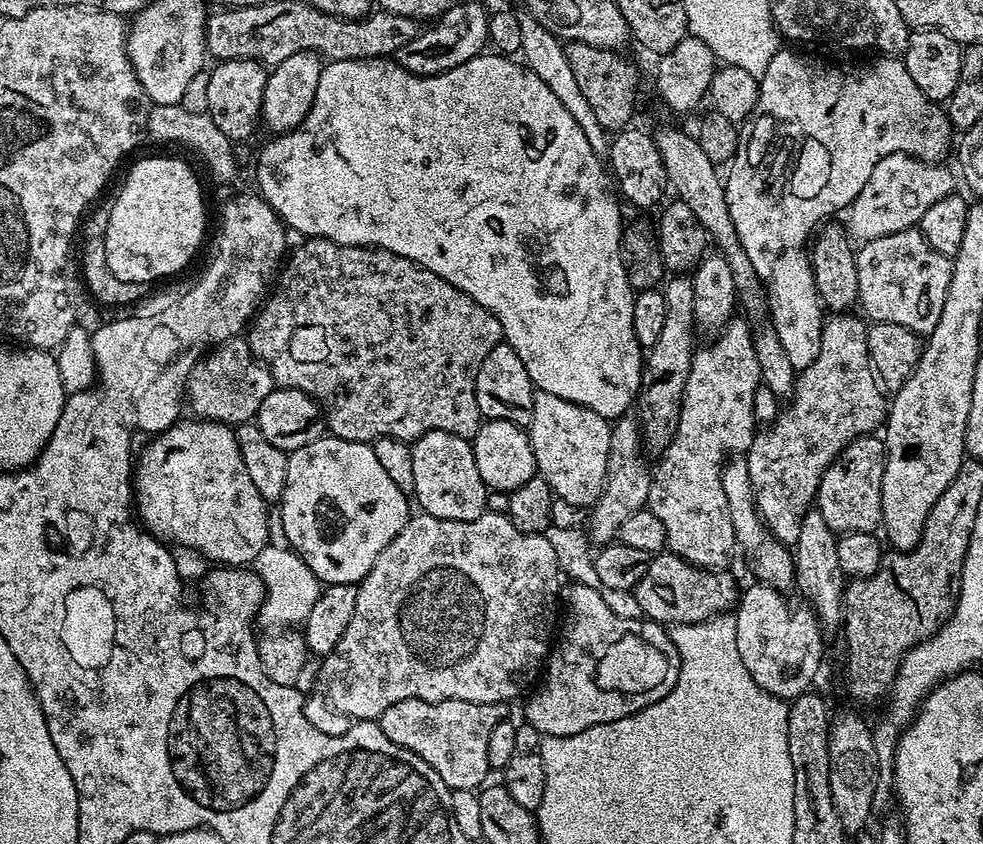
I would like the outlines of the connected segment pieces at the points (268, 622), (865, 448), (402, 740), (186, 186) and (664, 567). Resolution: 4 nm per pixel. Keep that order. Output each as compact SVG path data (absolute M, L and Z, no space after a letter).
M276 542L269 543L262 554L258 554L254 568L260 573L264 583L264 602L258 613L259 623L264 623L268 630L292 630L303 625L322 593L320 579L316 577L314 570L306 566L298 553L287 546L279 548Z
M879 435L860 436L838 454L830 467L825 468L816 491L814 506L822 514L826 526L837 534L845 532L875 533L884 523L882 518L882 474L884 473L884 442Z
M406 698L406 702L394 702L394 706L387 708L381 714L378 723L382 734L386 734L390 742L407 748L409 753L422 757L424 763L438 774L438 778L446 782L449 790L476 790L489 779L487 778L490 775L490 769L486 758L486 741L490 738L490 730L494 730L498 722L506 719L504 710L506 710L504 704L479 704L465 700L422 702L418 698Z
M148 156L138 161L107 213L103 235L106 266L122 282L148 286L151 280L182 271L204 240L204 192L191 166L172 156Z
M664 550L649 559L646 574L634 590L637 606L647 619L658 624L697 624L712 616L727 613L737 603L738 587L730 573L728 570L698 568L681 556Z

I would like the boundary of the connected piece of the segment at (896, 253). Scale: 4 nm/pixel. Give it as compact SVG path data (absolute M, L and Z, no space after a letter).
M919 227L861 243L855 255L858 304L864 307L863 315L869 321L877 324L894 322L921 334L932 332L934 326L938 326L938 318L942 318L942 306L946 306L950 290L952 260L930 247Z

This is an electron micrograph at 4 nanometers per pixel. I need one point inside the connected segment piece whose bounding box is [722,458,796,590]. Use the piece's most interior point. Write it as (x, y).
(773, 563)

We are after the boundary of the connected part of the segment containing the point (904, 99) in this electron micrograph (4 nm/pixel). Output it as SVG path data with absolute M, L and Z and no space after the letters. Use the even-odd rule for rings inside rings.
M778 50L774 58L770 58L770 66L766 66L766 74L759 77L760 93L758 102L754 106L750 123L746 128L746 135L743 137L740 149L736 151L736 157L732 159L730 167L726 172L724 180L724 201L730 210L730 222L734 222L734 230L738 234L738 242L742 242L742 250L746 250L746 258L750 258L750 266L758 270L758 278L764 285L764 293L768 296L769 320L772 328L778 334L779 341L793 357L793 367L798 370L808 368L818 358L818 350L821 349L821 330L826 319L825 309L822 307L819 294L816 292L815 275L812 273L812 261L810 252L806 245L813 235L814 229L821 222L835 217L835 212L843 213L850 204L854 202L858 194L861 193L866 180L874 171L874 166L890 154L904 154L914 156L919 160L940 162L948 152L948 139L954 135L954 129L948 123L948 113L939 103L930 101L922 90L918 90L914 78L910 78L910 70L906 70L903 59L894 56L877 55L869 64L856 64L853 68L843 68L840 64L827 64L824 60L819 60L819 55L803 56L803 51L788 50L784 52Z

